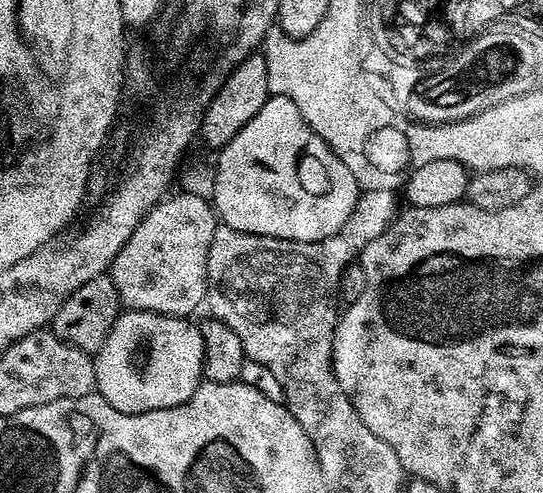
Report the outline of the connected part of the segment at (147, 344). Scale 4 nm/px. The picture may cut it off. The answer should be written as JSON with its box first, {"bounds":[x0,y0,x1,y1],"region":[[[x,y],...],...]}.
{"bounds":[92,310,205,414],"region":[[[125,310],[117,317],[117,321],[111,326],[104,342],[97,347],[95,355],[92,357],[93,370],[95,372],[95,392],[96,395],[102,396],[104,400],[111,406],[115,406],[115,410],[119,410],[123,414],[143,414],[151,410],[163,410],[171,406],[179,406],[183,402],[187,402],[187,398],[191,398],[191,394],[195,394],[197,385],[202,383],[203,369],[205,367],[205,352],[202,350],[201,329],[194,321],[189,318],[180,316],[164,316],[158,312],[138,312],[136,310]]]}

